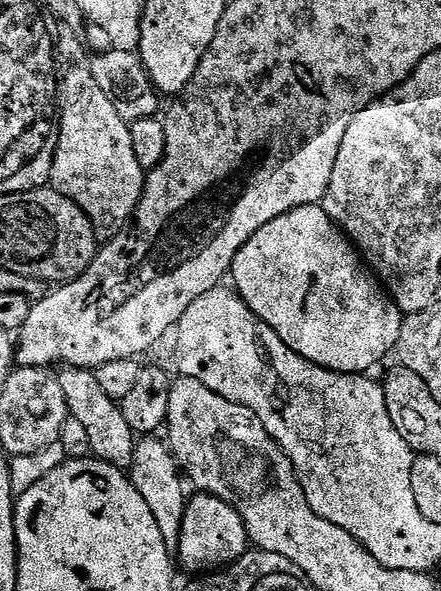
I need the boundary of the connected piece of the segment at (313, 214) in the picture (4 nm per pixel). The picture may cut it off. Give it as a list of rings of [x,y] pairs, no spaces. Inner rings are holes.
[[[320,204],[295,208],[274,218],[274,222],[266,222],[236,252],[230,280],[236,295],[261,324],[269,325],[294,354],[317,366],[326,366],[329,372],[367,373],[367,368],[395,349],[400,337],[399,306],[390,303],[381,285],[365,271],[352,241],[333,224]]]

